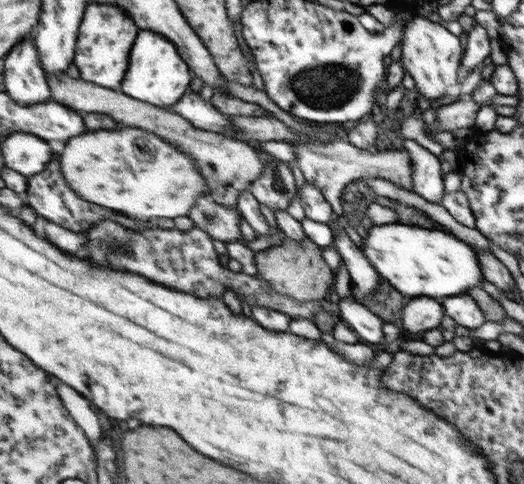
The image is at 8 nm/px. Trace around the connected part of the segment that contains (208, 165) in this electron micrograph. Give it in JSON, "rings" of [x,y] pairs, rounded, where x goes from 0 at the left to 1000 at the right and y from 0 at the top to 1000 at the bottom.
{"rings":[[[118,155],[115,161],[94,159],[94,176],[99,178],[99,200],[103,211],[113,211],[124,219],[135,219],[143,227],[162,227],[162,231],[197,231],[216,240],[219,248],[235,252],[239,260],[265,260],[277,269],[292,269],[292,277],[307,281],[315,291],[338,298],[338,308],[353,312],[372,329],[372,341],[380,345],[384,366],[395,378],[395,405],[414,421],[450,430],[452,409],[475,376],[496,366],[504,339],[494,333],[490,310],[471,300],[464,289],[433,285],[410,273],[380,269],[361,250],[345,244],[338,233],[319,229],[300,219],[284,219],[277,211],[265,211],[258,202],[246,202],[235,190],[204,186],[197,178],[185,178],[177,169],[162,165],[143,165],[135,157]]]}

